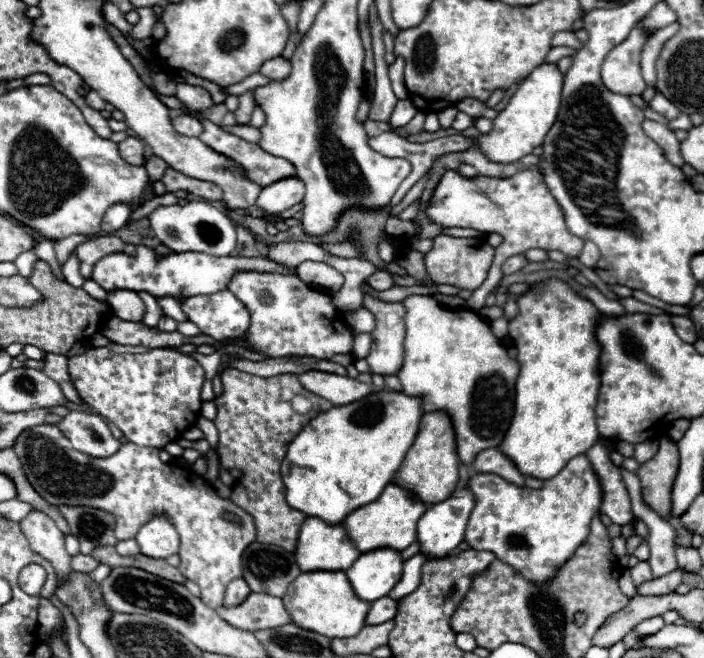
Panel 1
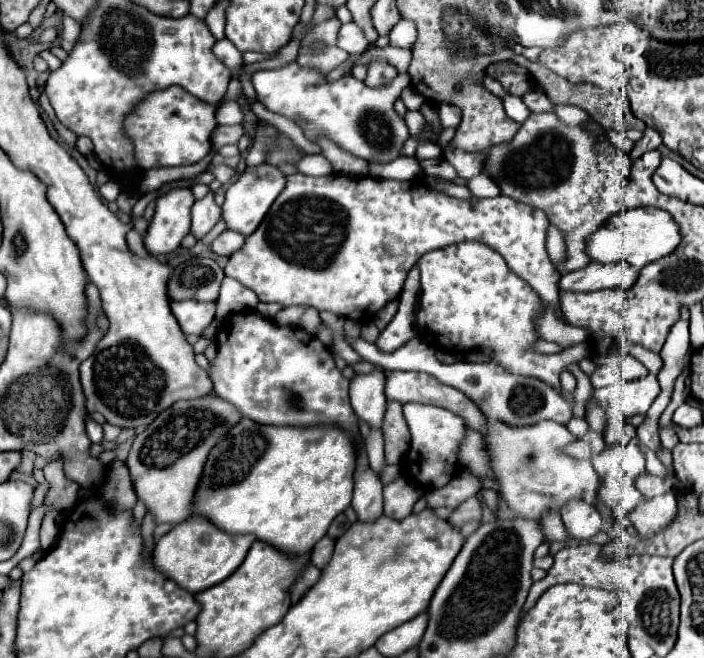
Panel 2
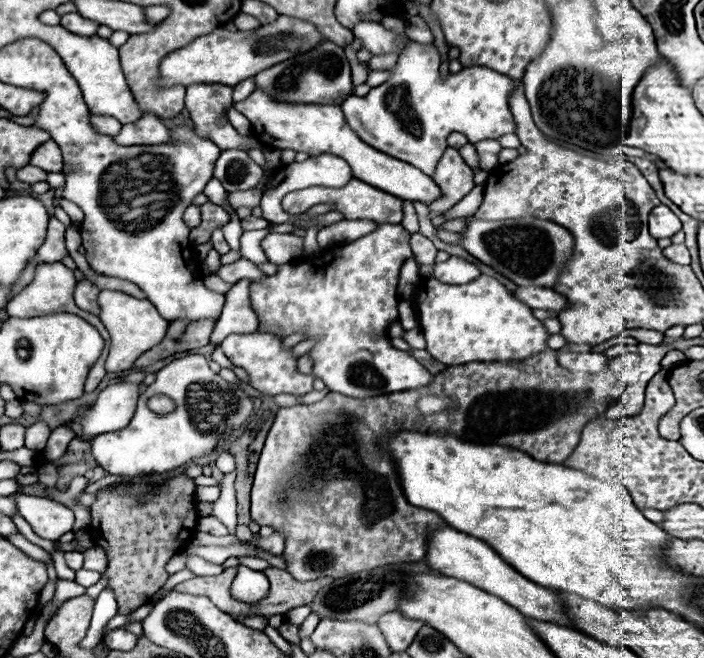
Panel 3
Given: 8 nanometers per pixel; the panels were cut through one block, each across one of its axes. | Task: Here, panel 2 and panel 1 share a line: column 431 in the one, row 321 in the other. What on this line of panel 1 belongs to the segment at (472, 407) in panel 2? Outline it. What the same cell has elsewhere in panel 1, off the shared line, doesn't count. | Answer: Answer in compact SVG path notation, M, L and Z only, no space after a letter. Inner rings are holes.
M364 294L362 304L376 318L376 328L372 334L372 348L366 356L370 372L376 374L396 374L404 358L404 304L402 302L382 302L370 294Z

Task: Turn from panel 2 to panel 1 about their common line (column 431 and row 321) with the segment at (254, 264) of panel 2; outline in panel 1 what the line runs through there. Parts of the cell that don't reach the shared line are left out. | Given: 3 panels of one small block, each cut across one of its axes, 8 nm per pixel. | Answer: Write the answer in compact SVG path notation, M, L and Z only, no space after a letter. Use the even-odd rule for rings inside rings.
M230 290L192 296L184 300L180 308L186 318L200 328L202 334L214 340L242 336L250 326L250 312Z

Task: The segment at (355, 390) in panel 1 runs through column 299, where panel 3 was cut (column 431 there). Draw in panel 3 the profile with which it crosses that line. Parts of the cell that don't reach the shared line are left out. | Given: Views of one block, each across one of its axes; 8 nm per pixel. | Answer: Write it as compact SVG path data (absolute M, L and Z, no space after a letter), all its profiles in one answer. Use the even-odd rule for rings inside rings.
M380 224L376 232L342 248L280 264L274 276L264 276L260 282L250 284L250 306L258 316L258 332L274 334L278 338L304 332L306 340L316 338L316 344L310 348L310 358L314 362L312 376L320 378L330 392L340 392L350 398L372 398L426 386L432 380L432 374L408 352L396 350L388 336L390 324L398 320L400 298L396 294L396 284L400 266L408 258L412 258L410 234L400 224Z

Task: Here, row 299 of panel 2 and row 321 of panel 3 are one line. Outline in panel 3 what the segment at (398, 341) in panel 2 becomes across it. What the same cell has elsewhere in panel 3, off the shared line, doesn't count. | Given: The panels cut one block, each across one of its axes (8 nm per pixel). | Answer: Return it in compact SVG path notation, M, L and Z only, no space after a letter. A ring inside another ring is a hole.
M402 300L400 306L398 306L398 310L400 310L400 318L398 318L398 320L400 320L400 324L402 324L404 330L418 328L418 316L416 316L416 310L414 310L412 302Z

